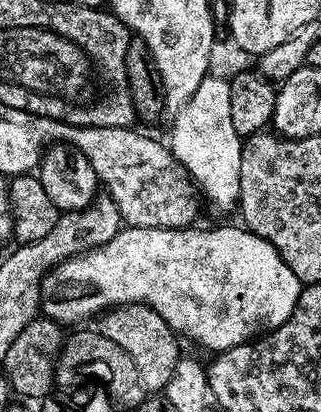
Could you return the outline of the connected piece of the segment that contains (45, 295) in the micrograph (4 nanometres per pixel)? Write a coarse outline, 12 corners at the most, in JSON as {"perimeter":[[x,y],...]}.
{"perimeter":[[240,224],[125,225],[59,262],[43,317],[154,308],[211,352],[277,330],[302,284]]}

